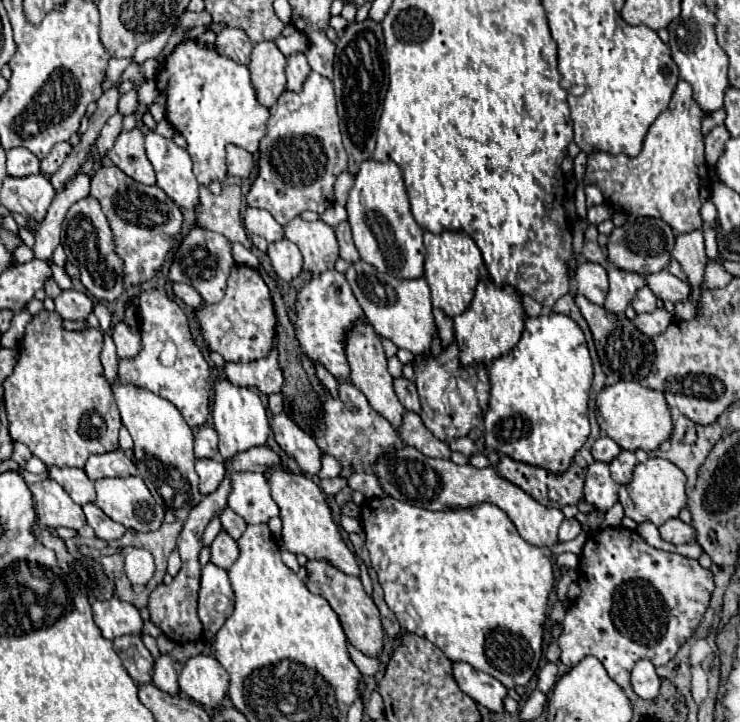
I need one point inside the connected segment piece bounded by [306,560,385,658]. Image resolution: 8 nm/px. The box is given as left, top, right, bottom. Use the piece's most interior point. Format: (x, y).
(360, 618)

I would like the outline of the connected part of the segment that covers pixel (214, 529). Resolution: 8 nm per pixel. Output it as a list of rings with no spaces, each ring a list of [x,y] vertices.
[[[219,514],[207,524],[207,528],[205,528],[205,534],[203,534],[203,544],[205,546],[209,546],[213,540],[215,540],[215,536],[219,534],[219,530],[221,530],[221,522],[219,522]]]

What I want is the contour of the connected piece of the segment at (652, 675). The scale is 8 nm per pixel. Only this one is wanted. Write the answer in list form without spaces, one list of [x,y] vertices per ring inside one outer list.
[[[639,660],[631,672],[631,684],[637,696],[645,700],[653,700],[659,694],[661,678],[657,676],[653,664],[649,660]]]

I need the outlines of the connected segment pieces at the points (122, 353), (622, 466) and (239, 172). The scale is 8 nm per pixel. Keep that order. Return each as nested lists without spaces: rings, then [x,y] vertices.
[[[119,322],[119,324],[115,324],[111,336],[113,336],[113,342],[117,346],[119,358],[133,358],[141,350],[141,336],[139,336],[139,330],[135,326]]]
[[[623,450],[617,458],[611,460],[609,468],[611,468],[611,478],[617,482],[617,484],[627,484],[631,478],[633,478],[633,468],[637,464],[637,458],[633,452],[627,452]]]
[[[233,144],[226,146],[226,163],[231,176],[237,176],[241,180],[249,178],[251,170],[253,170],[253,156],[249,152],[245,152],[243,148],[237,148]]]

